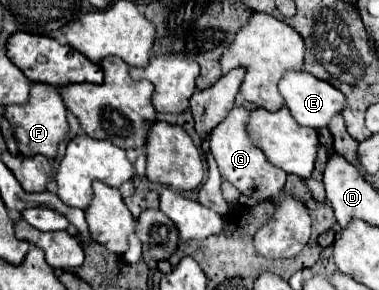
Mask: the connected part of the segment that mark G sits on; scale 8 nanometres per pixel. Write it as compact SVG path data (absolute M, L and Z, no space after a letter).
M236 101L234 107L230 109L230 113L226 115L226 119L212 129L210 151L218 163L222 177L226 177L234 187L238 187L238 191L242 195L254 197L258 201L268 201L268 199L282 195L282 187L286 183L286 173L282 169L274 167L266 159L264 151L250 139L248 119L250 119L250 109L244 103Z

